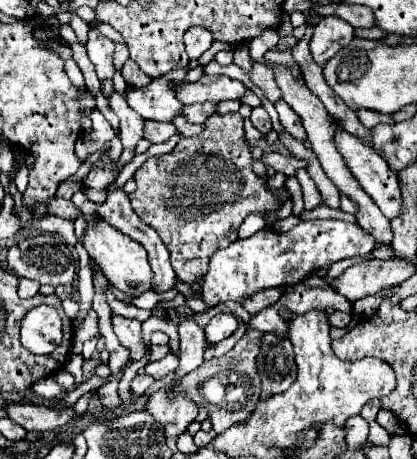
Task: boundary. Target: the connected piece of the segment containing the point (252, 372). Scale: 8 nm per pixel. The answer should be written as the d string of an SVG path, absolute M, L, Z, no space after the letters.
M250 329L236 343L236 347L228 351L224 357L204 361L204 365L196 369L196 373L190 373L190 377L184 377L184 381L188 381L188 395L192 397L192 401L196 401L196 405L208 409L208 415L216 433L222 433L228 427L246 421L256 409L260 401L260 385L262 385L260 373L256 367L260 345L262 345L262 333L256 329Z

